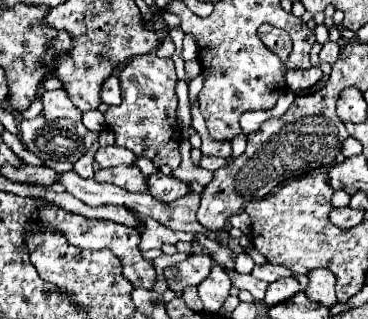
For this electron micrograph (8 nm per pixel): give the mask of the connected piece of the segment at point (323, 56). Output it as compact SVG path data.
M326 42L326 44L322 46L322 50L320 50L320 60L322 60L322 62L334 64L334 62L338 60L338 56L340 56L340 46L338 46L338 42Z

